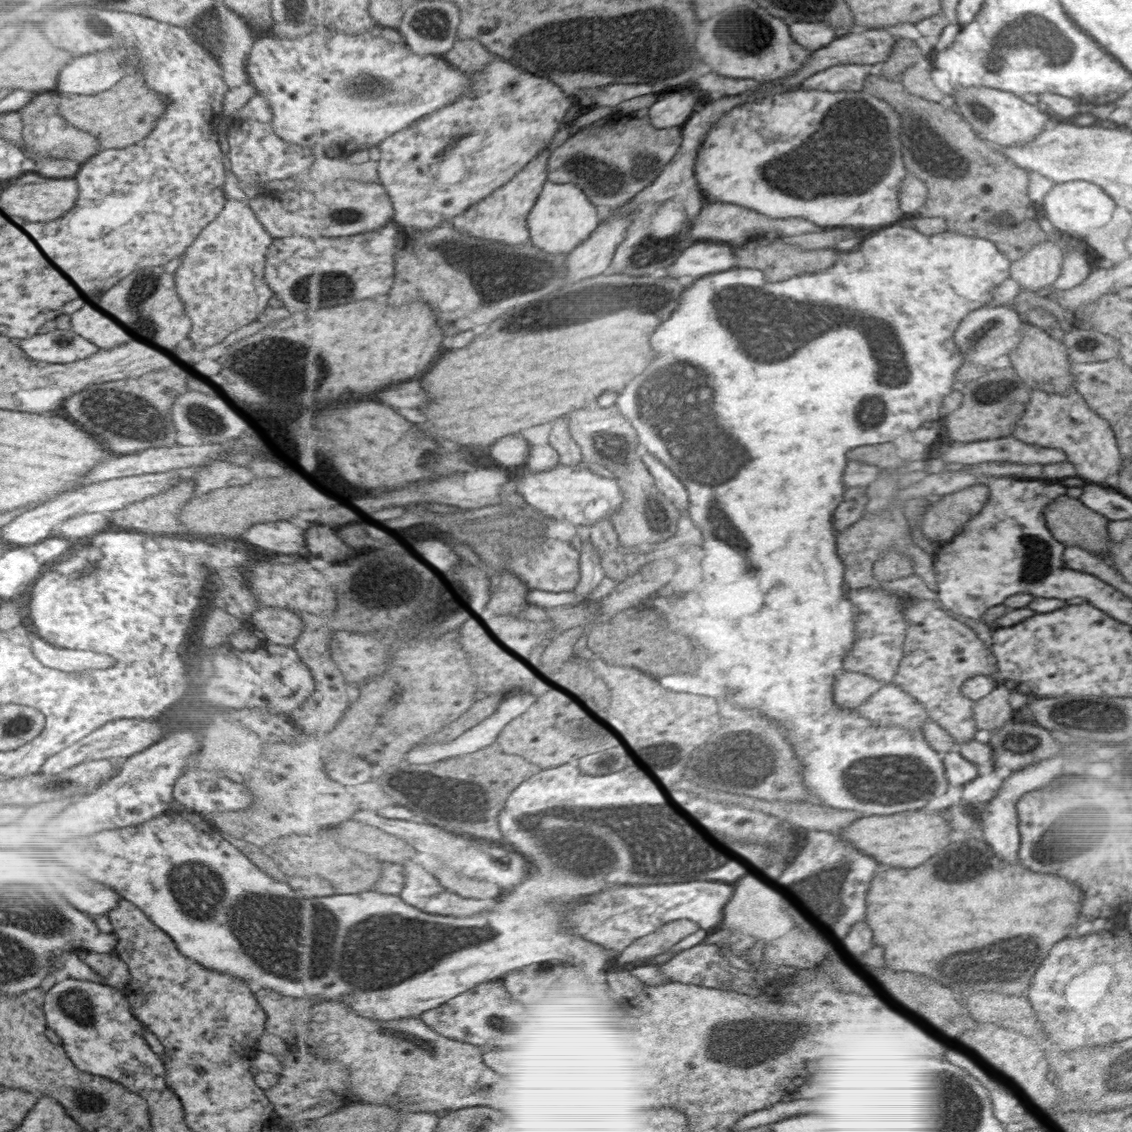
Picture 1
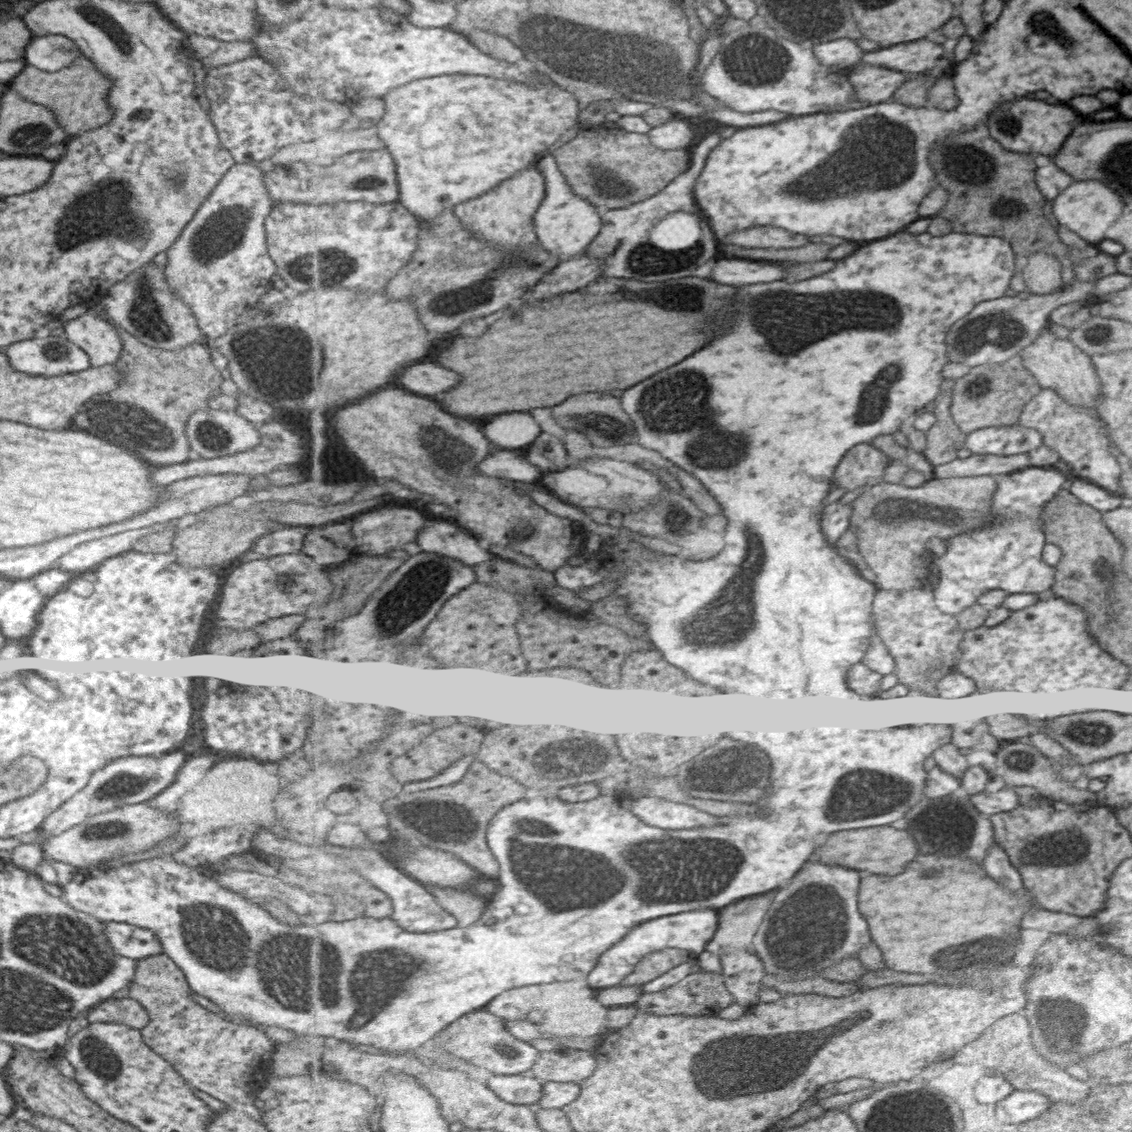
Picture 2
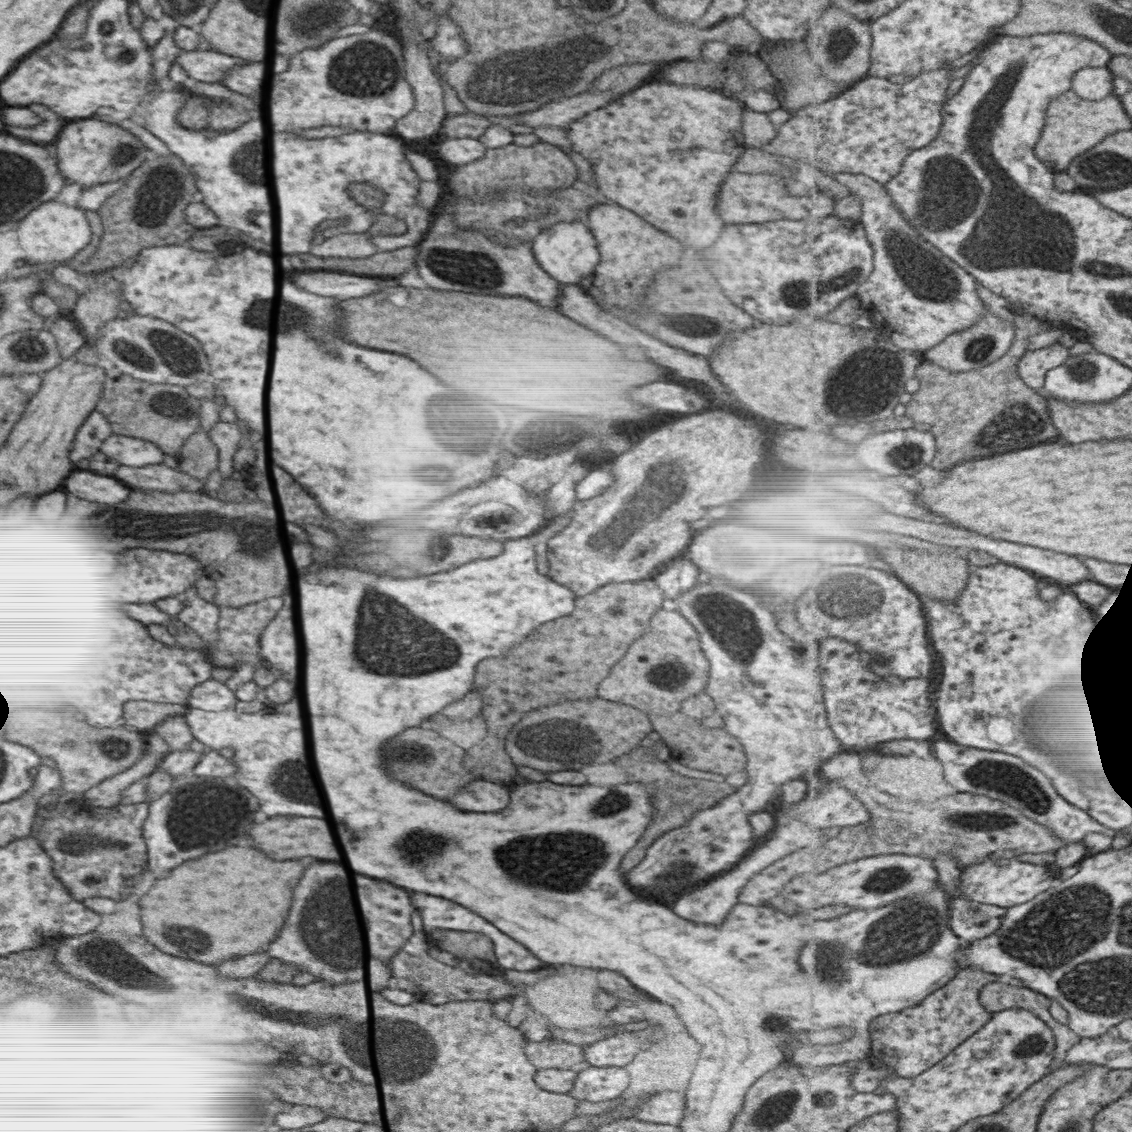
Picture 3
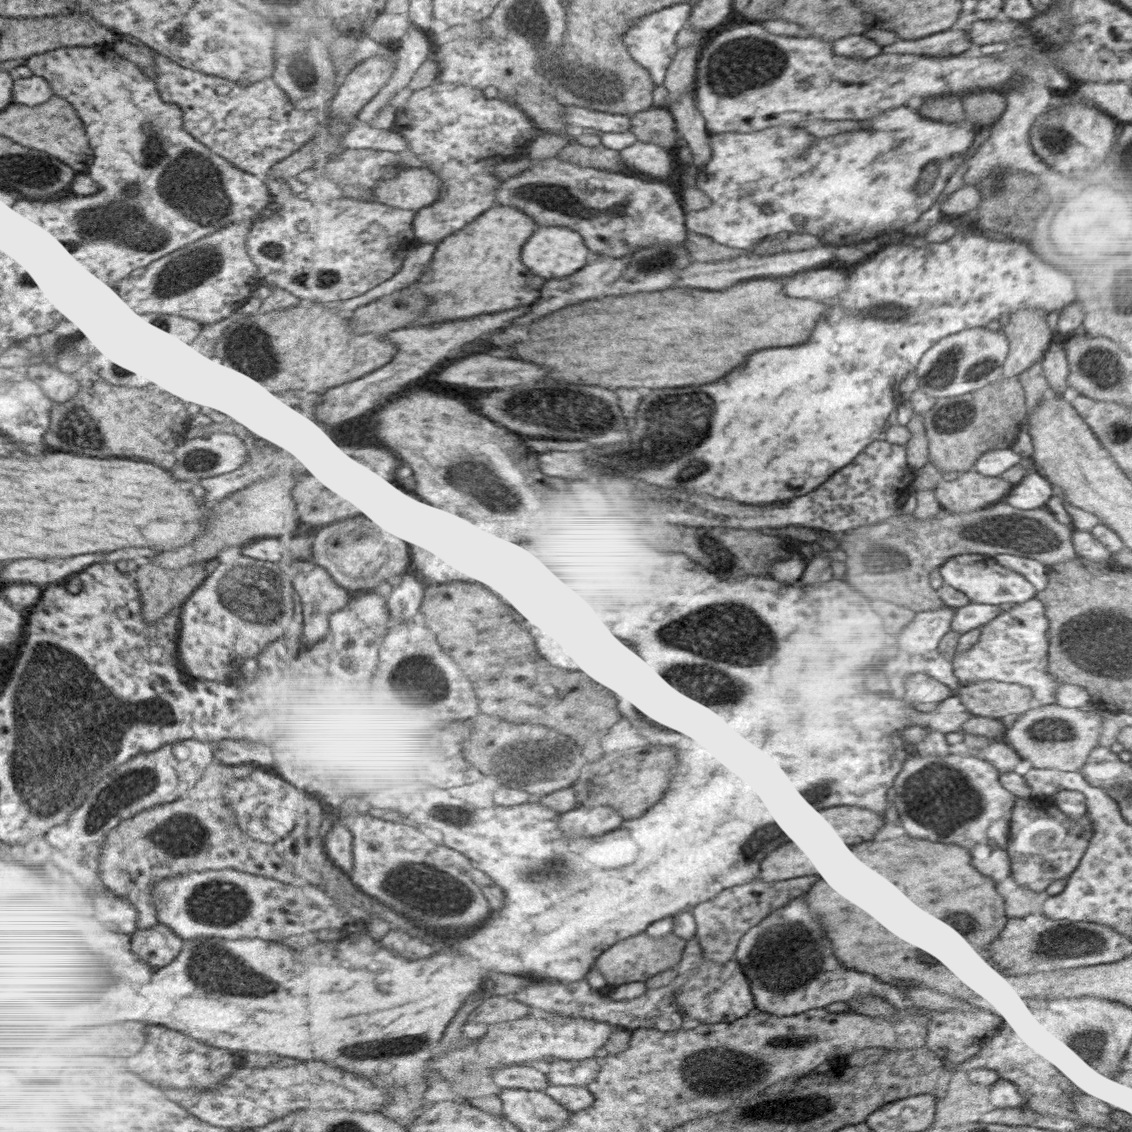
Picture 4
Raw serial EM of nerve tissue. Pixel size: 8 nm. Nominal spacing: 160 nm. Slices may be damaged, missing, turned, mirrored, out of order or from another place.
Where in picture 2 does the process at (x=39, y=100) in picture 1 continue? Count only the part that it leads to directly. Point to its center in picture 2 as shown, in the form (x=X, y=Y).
(x=39, y=129)

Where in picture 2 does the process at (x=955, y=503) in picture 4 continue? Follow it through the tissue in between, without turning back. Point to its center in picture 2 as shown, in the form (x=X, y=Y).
(x=981, y=465)

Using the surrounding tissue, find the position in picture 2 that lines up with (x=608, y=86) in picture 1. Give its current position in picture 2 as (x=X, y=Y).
(x=616, y=93)

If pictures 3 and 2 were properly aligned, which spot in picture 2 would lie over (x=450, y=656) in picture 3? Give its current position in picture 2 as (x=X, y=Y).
(x=672, y=636)

